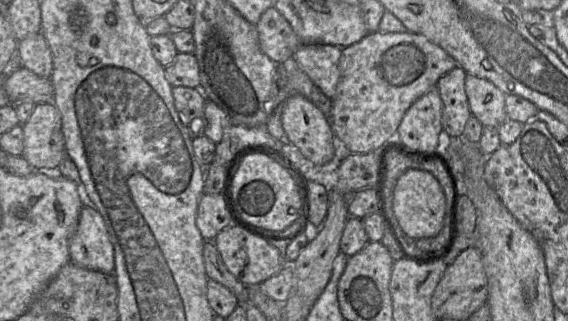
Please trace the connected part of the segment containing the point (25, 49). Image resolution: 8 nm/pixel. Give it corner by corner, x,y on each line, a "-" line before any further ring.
41,32
19,41
17,51
22,61
22,67
42,78
51,77
53,69
52,54

